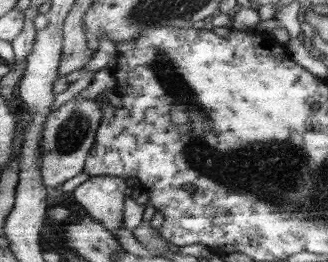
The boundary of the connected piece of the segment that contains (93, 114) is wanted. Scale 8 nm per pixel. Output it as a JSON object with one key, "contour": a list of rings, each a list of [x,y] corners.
{"contour":[[[79,92],[50,113],[50,117],[44,123],[44,131],[40,139],[40,150],[42,150],[40,170],[44,176],[44,186],[49,190],[60,188],[61,184],[68,182],[70,178],[85,172],[86,159],[93,149],[102,124],[102,115],[104,114],[100,103],[94,99],[79,98]]]}

